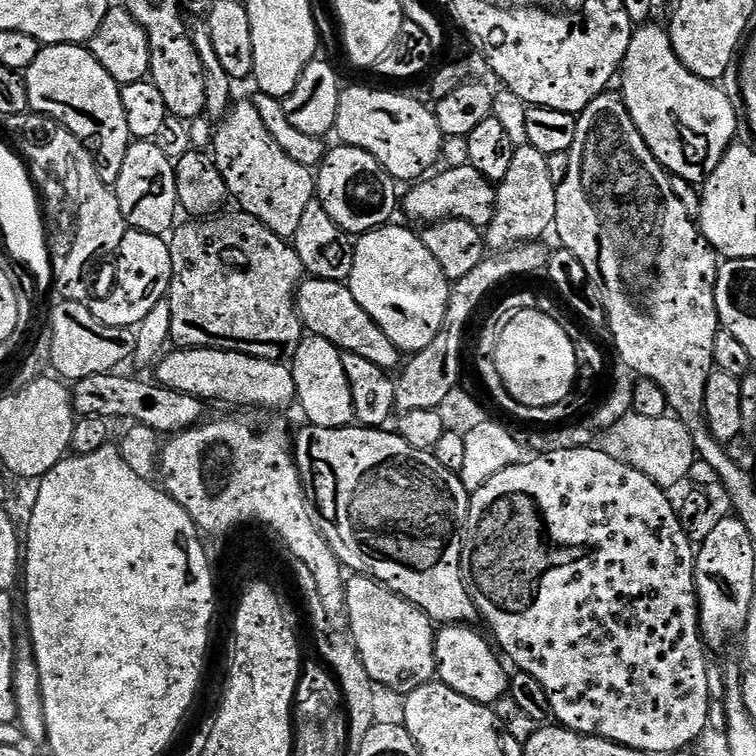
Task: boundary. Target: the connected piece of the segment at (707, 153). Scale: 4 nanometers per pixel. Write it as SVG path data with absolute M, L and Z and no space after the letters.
M640 26L633 31L632 41L626 50L626 58L622 65L624 104L628 107L634 126L638 126L646 146L654 154L657 162L664 167L665 172L689 180L691 184L703 185L737 139L736 108L720 86L713 81L698 78L690 70L686 70L686 66L682 66L663 27L648 27Z

